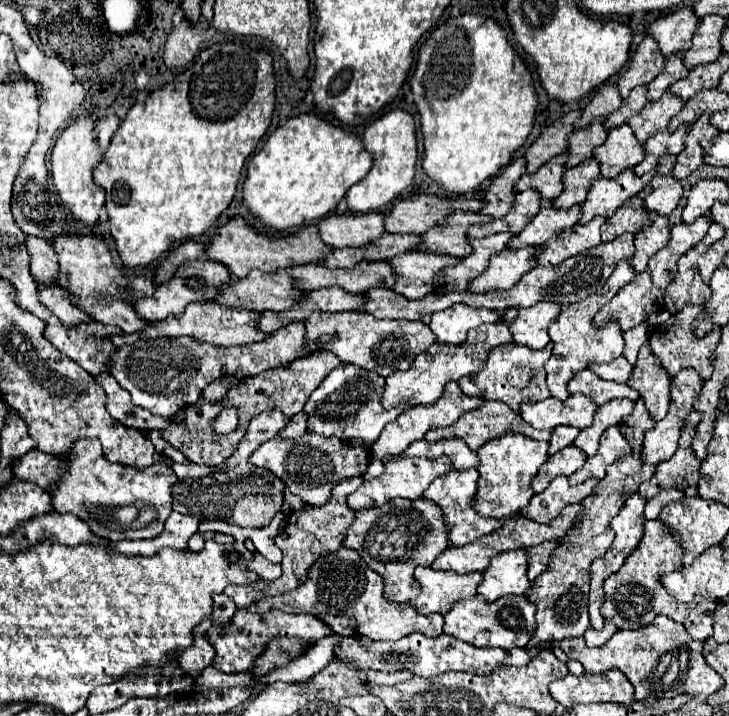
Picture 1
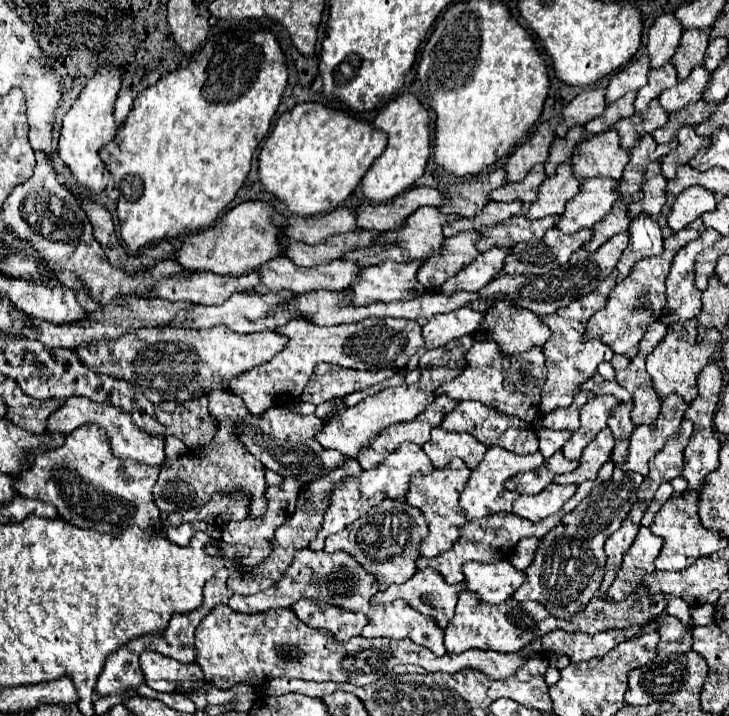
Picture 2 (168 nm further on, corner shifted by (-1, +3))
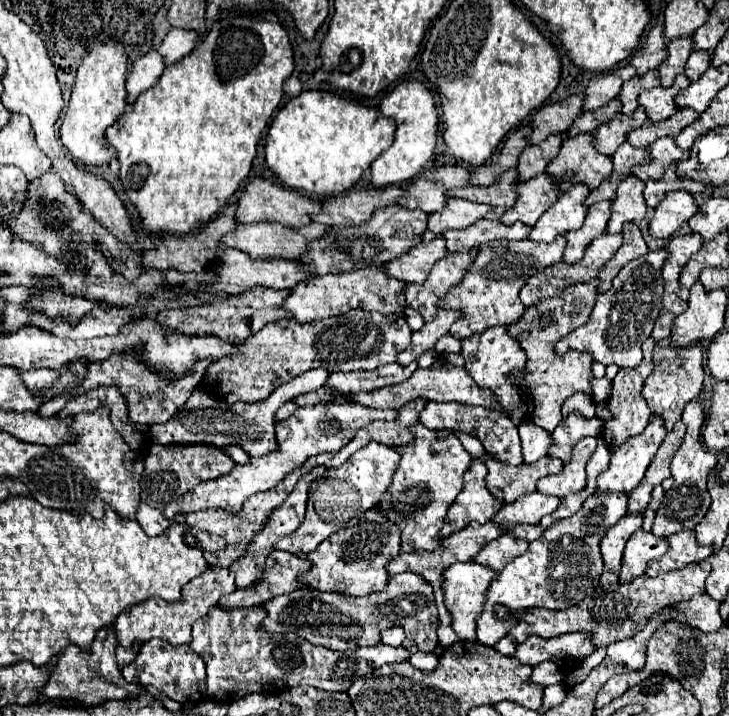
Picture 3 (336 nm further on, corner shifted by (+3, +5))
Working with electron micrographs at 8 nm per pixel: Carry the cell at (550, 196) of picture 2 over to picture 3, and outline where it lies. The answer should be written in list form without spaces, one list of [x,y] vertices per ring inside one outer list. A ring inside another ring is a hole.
[[[542,173],[540,177],[534,177],[530,181],[524,183],[516,183],[514,185],[516,191],[516,203],[514,207],[506,209],[504,215],[500,217],[500,223],[504,225],[512,225],[516,221],[524,223],[524,225],[534,225],[538,221],[538,217],[556,203],[558,199],[558,189],[552,183],[552,179]]]

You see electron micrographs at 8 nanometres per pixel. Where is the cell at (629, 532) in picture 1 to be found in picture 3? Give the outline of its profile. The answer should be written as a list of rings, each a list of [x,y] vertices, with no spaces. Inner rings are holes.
[[[624,515],[614,527],[608,529],[608,533],[600,541],[600,551],[604,557],[604,573],[600,575],[602,585],[616,585],[618,583],[618,571],[620,571],[620,559],[624,553],[624,545],[630,539],[634,531],[642,527],[642,515]]]

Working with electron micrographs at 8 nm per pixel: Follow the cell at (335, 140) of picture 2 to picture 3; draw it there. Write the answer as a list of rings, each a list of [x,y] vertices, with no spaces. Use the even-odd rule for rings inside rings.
[[[302,91],[272,119],[264,147],[266,163],[290,189],[330,197],[354,187],[372,161],[392,145],[394,133],[396,123],[378,109],[330,91]]]

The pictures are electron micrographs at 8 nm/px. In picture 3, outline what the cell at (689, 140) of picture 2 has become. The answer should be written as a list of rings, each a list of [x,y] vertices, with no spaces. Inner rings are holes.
[[[660,137],[648,147],[648,155],[650,155],[648,163],[632,167],[632,175],[636,175],[642,181],[660,175],[662,169],[678,163],[680,159],[688,159],[690,151],[680,149],[672,137]]]

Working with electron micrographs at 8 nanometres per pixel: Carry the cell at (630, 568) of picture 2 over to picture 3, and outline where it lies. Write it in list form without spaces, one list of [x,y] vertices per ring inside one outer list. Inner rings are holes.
[[[636,531],[624,549],[622,555],[622,569],[620,569],[620,581],[628,581],[636,575],[642,575],[646,571],[648,561],[662,557],[668,551],[668,541],[658,539],[648,531]]]

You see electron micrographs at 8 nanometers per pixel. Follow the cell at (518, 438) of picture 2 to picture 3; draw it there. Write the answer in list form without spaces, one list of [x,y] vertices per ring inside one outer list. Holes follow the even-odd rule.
[[[428,403],[420,411],[420,423],[428,429],[440,431],[440,429],[452,429],[460,433],[468,433],[472,437],[478,437],[484,449],[498,461],[504,461],[508,465],[520,465],[520,437],[516,425],[508,421],[508,417],[496,417],[496,413],[490,413],[490,409],[484,407],[470,407],[470,405],[456,405],[456,403]]]

